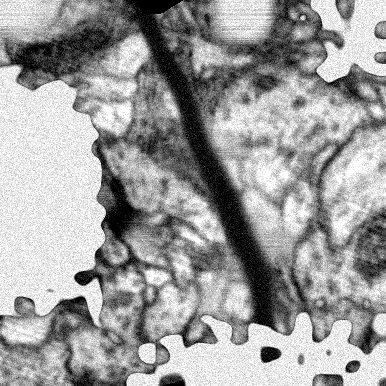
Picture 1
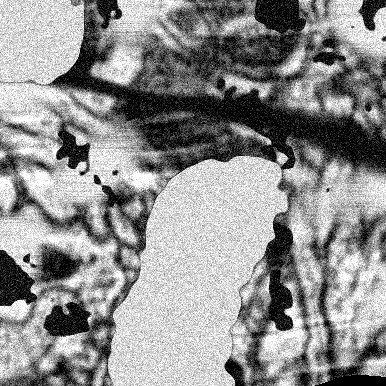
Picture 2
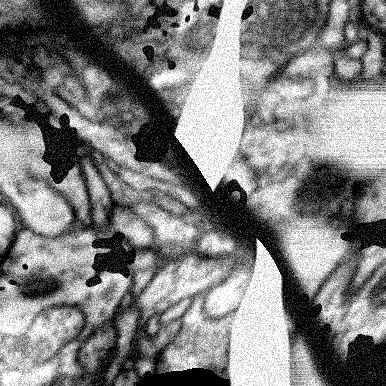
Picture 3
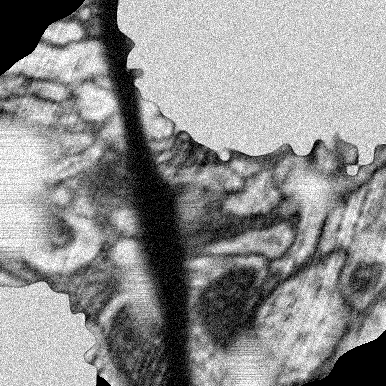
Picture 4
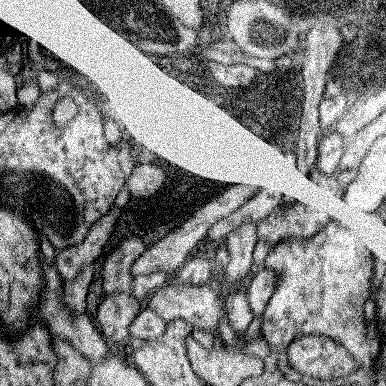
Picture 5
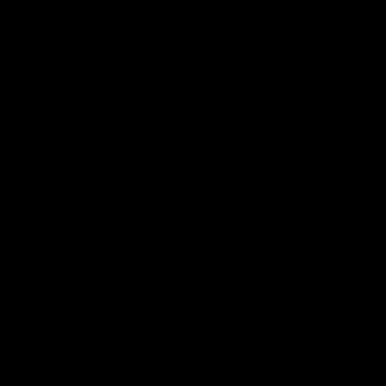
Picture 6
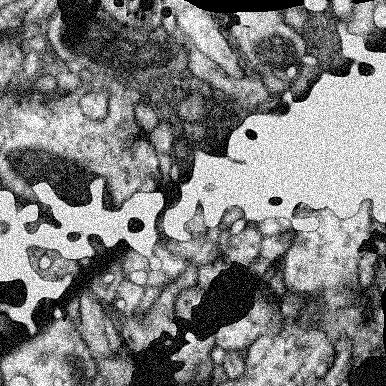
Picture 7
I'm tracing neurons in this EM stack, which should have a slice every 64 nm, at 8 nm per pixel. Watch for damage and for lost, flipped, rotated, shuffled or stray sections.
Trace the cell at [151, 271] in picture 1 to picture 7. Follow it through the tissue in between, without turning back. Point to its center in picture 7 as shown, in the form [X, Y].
[272, 249]

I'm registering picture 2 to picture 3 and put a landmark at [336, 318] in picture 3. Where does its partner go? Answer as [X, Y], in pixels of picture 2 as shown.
[354, 283]

